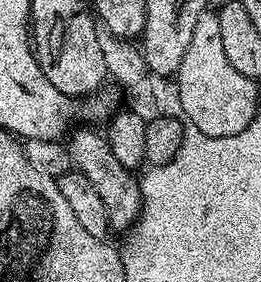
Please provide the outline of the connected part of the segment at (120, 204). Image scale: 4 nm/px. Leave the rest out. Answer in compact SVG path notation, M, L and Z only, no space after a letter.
M75 128L64 145L67 153L70 154L71 166L82 173L84 179L92 183L92 187L96 187L96 192L104 203L104 211L110 220L109 228L127 230L142 210L139 178L128 167L117 161L116 155L112 155L112 147L108 147L105 136L97 128L82 128L86 129Z

